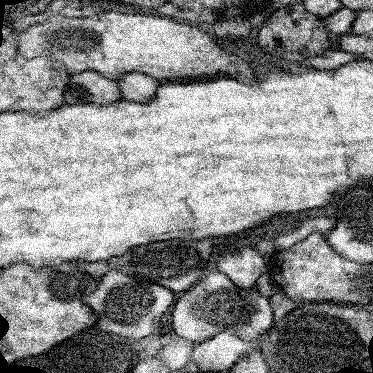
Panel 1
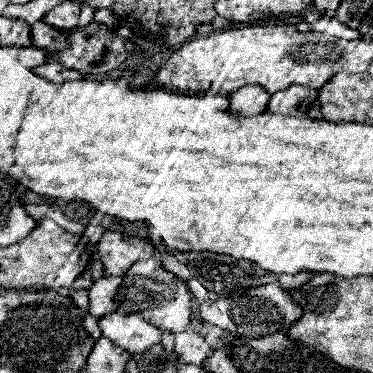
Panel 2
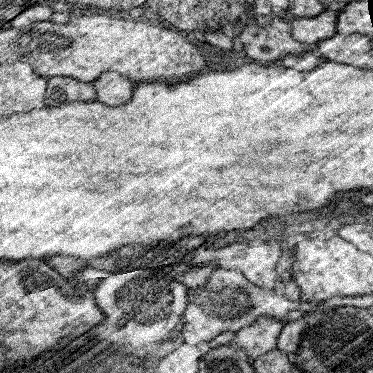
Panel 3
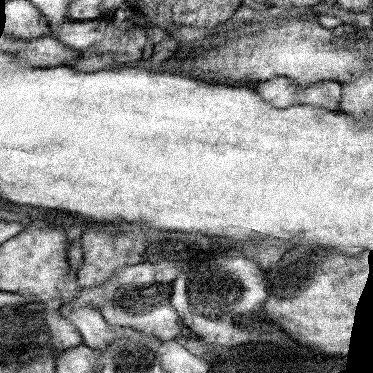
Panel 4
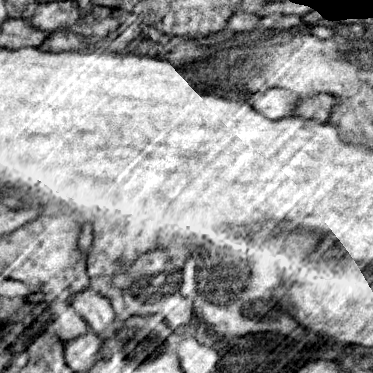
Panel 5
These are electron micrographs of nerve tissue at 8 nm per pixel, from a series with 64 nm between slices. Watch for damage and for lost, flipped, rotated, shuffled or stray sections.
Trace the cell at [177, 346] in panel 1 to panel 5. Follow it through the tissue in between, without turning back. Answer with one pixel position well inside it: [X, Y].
[199, 362]

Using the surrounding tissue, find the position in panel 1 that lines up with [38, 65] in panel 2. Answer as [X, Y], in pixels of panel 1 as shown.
[345, 51]

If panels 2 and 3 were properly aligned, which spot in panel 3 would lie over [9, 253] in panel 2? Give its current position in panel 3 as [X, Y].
[367, 265]

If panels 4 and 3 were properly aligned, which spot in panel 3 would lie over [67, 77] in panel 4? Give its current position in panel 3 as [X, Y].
[319, 73]

